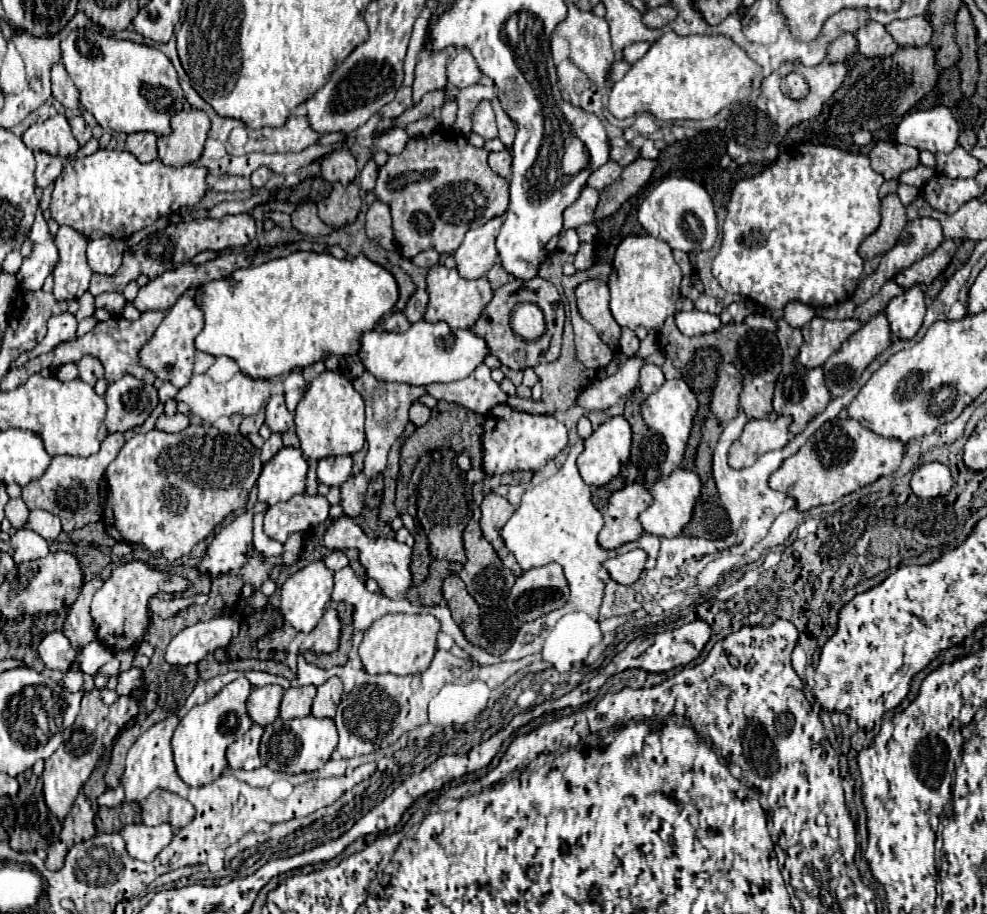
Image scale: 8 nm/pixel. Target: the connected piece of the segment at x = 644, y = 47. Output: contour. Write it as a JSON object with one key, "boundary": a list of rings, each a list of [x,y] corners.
{"boundary":[[[638,42],[638,44],[626,46],[626,48],[624,48],[624,62],[634,64],[636,60],[640,60],[640,58],[648,52],[648,48],[650,48],[650,44],[646,44],[646,42]]]}

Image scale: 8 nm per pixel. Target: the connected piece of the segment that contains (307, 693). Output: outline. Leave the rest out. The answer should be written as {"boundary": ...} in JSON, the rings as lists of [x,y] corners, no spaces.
{"boundary":[[[300,686],[300,688],[284,690],[280,704],[280,718],[292,720],[298,716],[308,716],[314,694],[316,694],[316,686]]]}

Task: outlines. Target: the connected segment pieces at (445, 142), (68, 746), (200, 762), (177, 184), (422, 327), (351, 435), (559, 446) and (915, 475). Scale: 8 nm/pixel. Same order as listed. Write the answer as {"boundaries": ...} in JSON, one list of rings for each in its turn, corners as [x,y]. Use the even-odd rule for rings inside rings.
{"boundaries":[[[[438,128],[430,136],[410,138],[406,148],[400,154],[390,156],[390,160],[384,166],[380,166],[374,194],[380,202],[390,206],[394,242],[400,248],[400,256],[404,260],[412,260],[414,256],[430,248],[440,254],[444,252],[452,254],[462,244],[464,234],[470,230],[476,218],[480,226],[492,220],[494,216],[504,216],[508,208],[508,178],[502,178],[496,172],[492,172],[486,158],[488,158],[488,152],[474,148],[462,134],[454,132],[452,128],[446,128],[446,130]]],[[[92,690],[88,696],[82,698],[82,708],[72,724],[70,730],[66,730],[62,746],[46,760],[42,782],[44,782],[44,798],[48,810],[58,818],[64,820],[64,816],[70,812],[74,798],[78,796],[82,784],[88,780],[90,772],[94,770],[98,758],[102,756],[108,742],[116,738],[116,734],[138,714],[138,700],[134,696],[120,696],[112,706],[106,706],[100,698],[98,690]]],[[[240,676],[234,682],[226,684],[214,698],[204,704],[194,706],[178,724],[172,736],[172,750],[174,750],[174,764],[178,776],[192,788],[204,786],[214,782],[228,766],[226,762],[226,748],[236,740],[236,734],[248,732],[252,720],[246,712],[246,698],[252,692],[250,682]]],[[[98,150],[96,154],[84,158],[72,158],[66,162],[62,174],[54,182],[50,214],[62,226],[70,226],[80,232],[86,240],[96,240],[100,236],[112,238],[128,238],[138,230],[152,226],[160,216],[180,210],[182,206],[194,206],[202,200],[206,192],[206,168],[198,168],[192,164],[186,166],[164,166],[160,158],[150,164],[142,164],[128,150]]],[[[420,320],[402,334],[384,330],[364,332],[360,338],[358,356],[364,370],[382,382],[404,382],[410,386],[448,384],[466,378],[486,356],[484,340],[474,336],[470,330],[452,330],[446,322],[430,324]]],[[[322,372],[314,382],[310,382],[308,392],[298,402],[294,412],[296,436],[306,460],[322,460],[328,456],[350,456],[364,446],[365,404],[362,396],[352,388],[350,380],[338,372]]],[[[500,404],[486,414],[484,424],[484,470],[492,474],[506,474],[514,470],[542,470],[548,460],[562,452],[568,444],[568,432],[554,416],[530,416]]],[[[930,462],[912,472],[910,486],[918,498],[946,496],[952,488],[950,468],[942,462]]]]}

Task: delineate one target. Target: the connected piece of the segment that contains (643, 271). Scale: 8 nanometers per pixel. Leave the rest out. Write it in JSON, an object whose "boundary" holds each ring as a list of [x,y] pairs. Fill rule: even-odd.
{"boundary":[[[646,234],[646,236],[626,236],[622,238],[622,242],[616,248],[614,254],[614,262],[612,262],[612,274],[608,278],[608,288],[610,288],[610,312],[614,316],[614,320],[620,326],[626,326],[630,330],[634,330],[636,326],[644,326],[646,330],[656,330],[664,324],[664,320],[668,316],[674,316],[676,312],[676,302],[680,298],[680,280],[682,280],[682,272],[678,268],[678,264],[672,258],[672,250],[666,242]]]}

